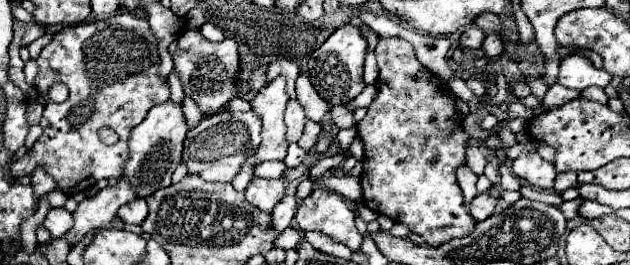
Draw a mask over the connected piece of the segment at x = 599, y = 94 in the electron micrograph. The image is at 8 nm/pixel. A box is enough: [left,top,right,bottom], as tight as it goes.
[581,86,609,104]

